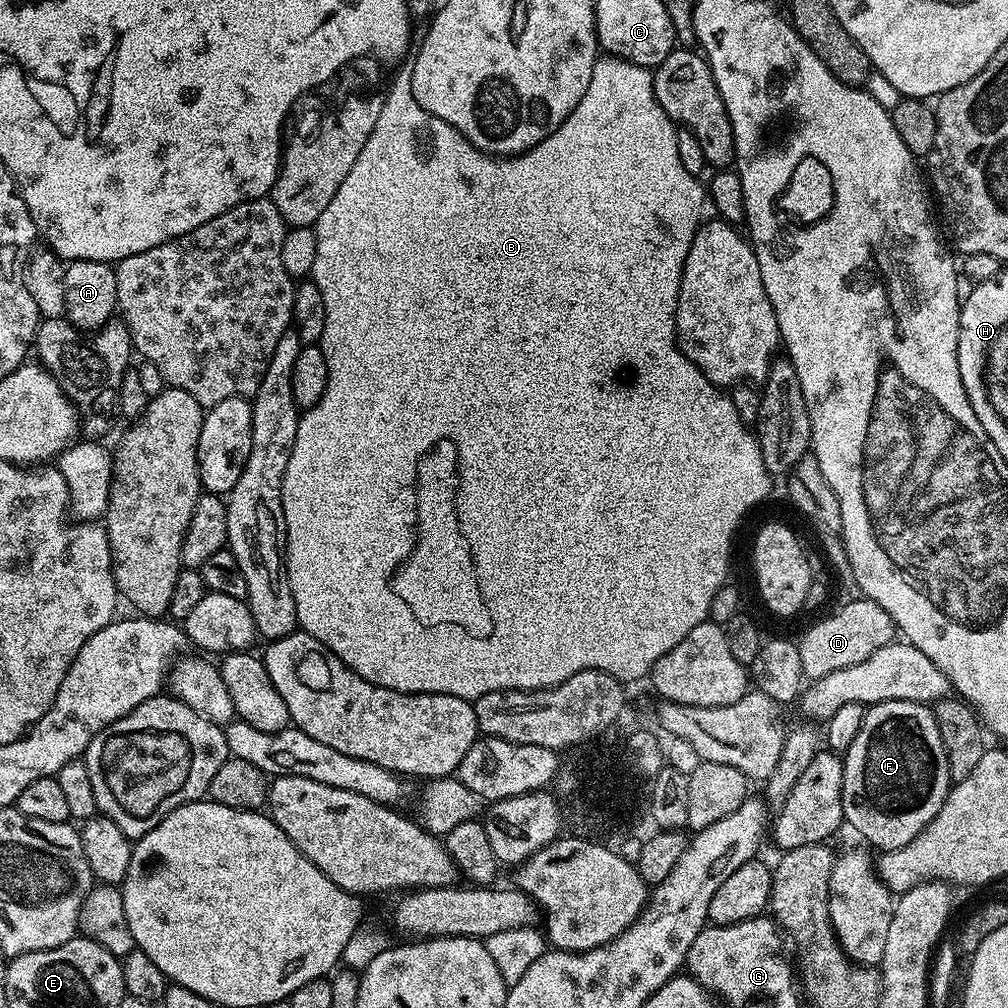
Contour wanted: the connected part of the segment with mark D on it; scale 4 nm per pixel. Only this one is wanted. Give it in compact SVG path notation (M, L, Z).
M857 598L841 605L837 612L832 612L825 620L810 625L805 630L804 637L799 637L802 670L809 681L834 674L834 670L866 662L866 658L874 654L874 650L882 650L882 646L893 643L897 635L898 629L890 614L886 614L886 610L882 610L882 606L872 600Z

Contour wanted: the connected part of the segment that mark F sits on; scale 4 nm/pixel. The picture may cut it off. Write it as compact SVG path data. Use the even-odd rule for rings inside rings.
M887 700L881 704L871 705L862 718L862 728L858 730L858 734L854 737L854 742L850 742L848 751L843 753L842 759L844 762L842 810L844 811L847 827L852 827L865 840L865 842L863 841L865 845L873 844L876 850L880 852L898 850L898 846L906 846L906 842L910 842L910 838L917 836L930 822L930 818L934 818L934 814L938 814L942 802L948 797L949 787L953 783L953 778L948 770L947 751L943 748L942 736L939 733L938 722L935 720L933 709L929 705L915 704L909 700Z

